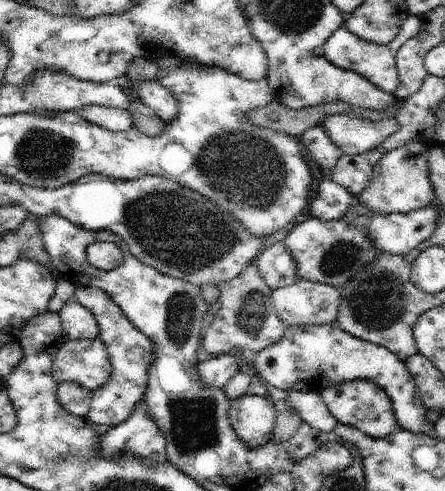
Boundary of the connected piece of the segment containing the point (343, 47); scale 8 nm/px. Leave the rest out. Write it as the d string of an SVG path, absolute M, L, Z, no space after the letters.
M409 16L403 28L399 32L399 35L388 44L376 44L360 39L356 35L353 35L343 25L334 33L325 44L324 56L335 67L342 70L349 70L359 75L362 75L369 83L372 83L374 87L378 87L380 91L384 93L390 93L392 95L399 87L400 79L398 69L396 68L396 57L398 51L416 35L421 33L421 29L424 27L422 18L418 16Z

